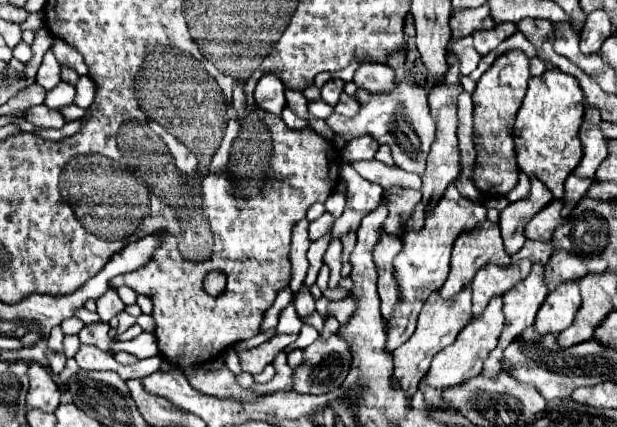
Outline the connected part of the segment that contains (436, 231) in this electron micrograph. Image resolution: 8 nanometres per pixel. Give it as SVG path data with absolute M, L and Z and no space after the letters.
M457 180L451 182L451 186L445 190L445 194L437 200L437 204L429 204L425 212L425 226L419 230L409 230L403 238L403 250L395 258L395 278L399 284L399 294L401 294L401 304L393 312L391 328L387 332L387 350L393 352L399 348L403 342L411 338L415 332L415 322L421 312L421 306L425 304L427 296L433 290L439 290L449 274L449 258L451 258L451 248L455 238L477 226L479 222L485 220L487 208L483 202L473 202L465 196L459 194L457 190Z

